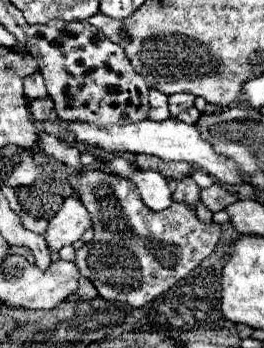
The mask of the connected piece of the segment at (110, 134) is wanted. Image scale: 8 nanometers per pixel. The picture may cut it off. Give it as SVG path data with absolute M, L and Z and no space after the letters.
M58 118L60 126L68 132L74 134L76 142L86 144L90 148L100 148L108 154L124 154L124 152L132 152L132 154L150 154L162 160L184 160L188 164L200 166L204 168L204 172L208 172L210 176L214 176L220 182L226 184L242 184L242 178L238 178L238 166L234 166L234 162L214 154L214 148L200 138L198 130L190 124L184 122L176 122L176 118L164 120L164 122L154 122L154 120L146 120L146 122L134 122L134 124L126 124L126 126L108 126L108 128L98 128L94 124L86 124L86 122L68 122Z

